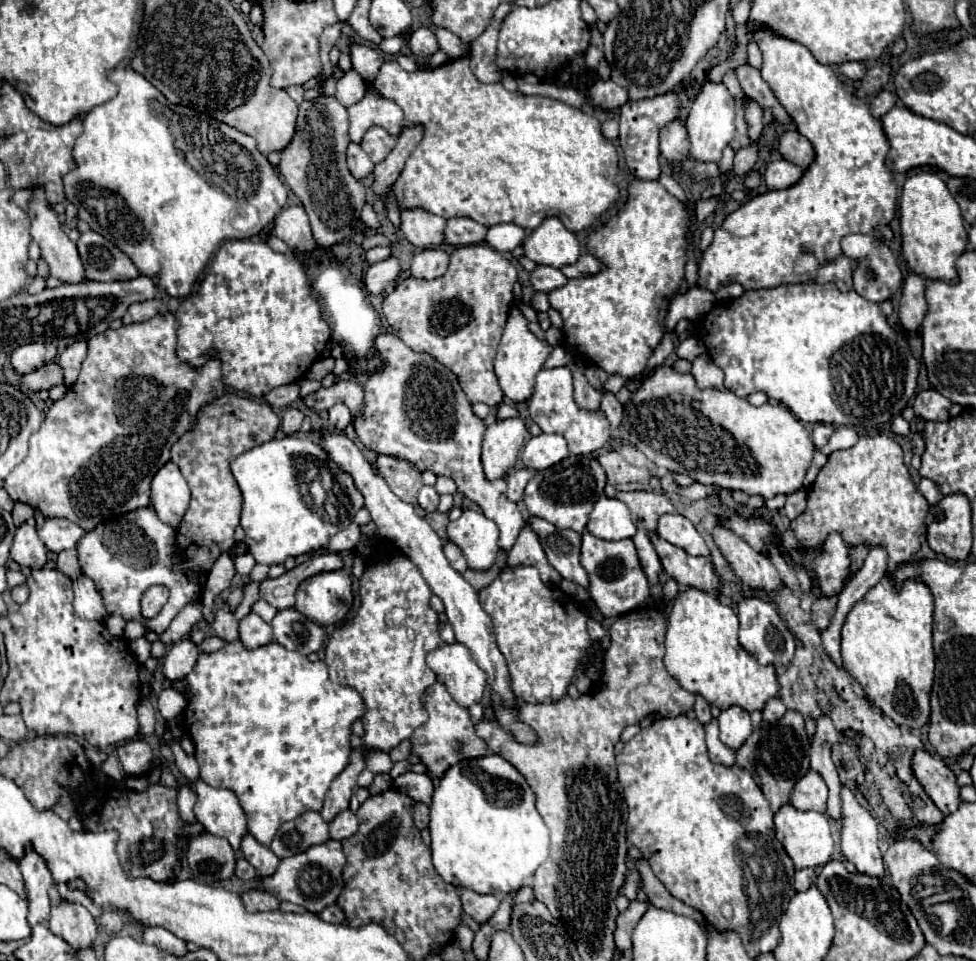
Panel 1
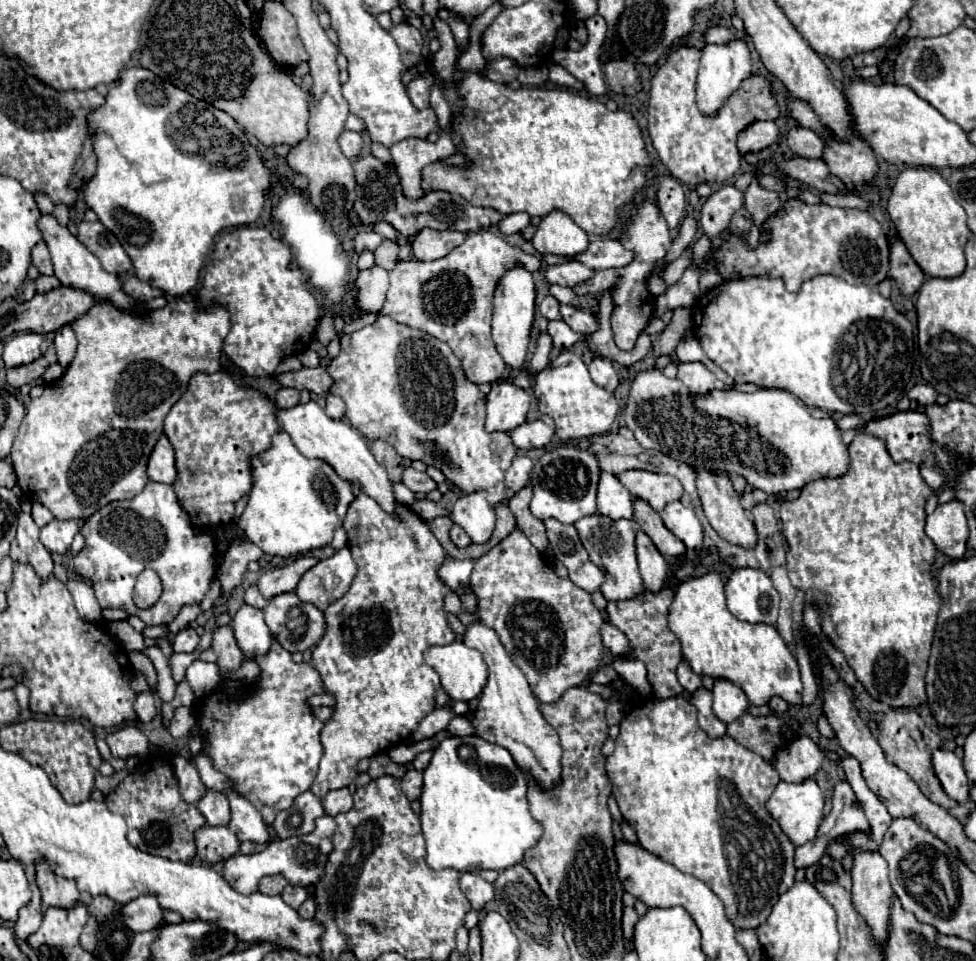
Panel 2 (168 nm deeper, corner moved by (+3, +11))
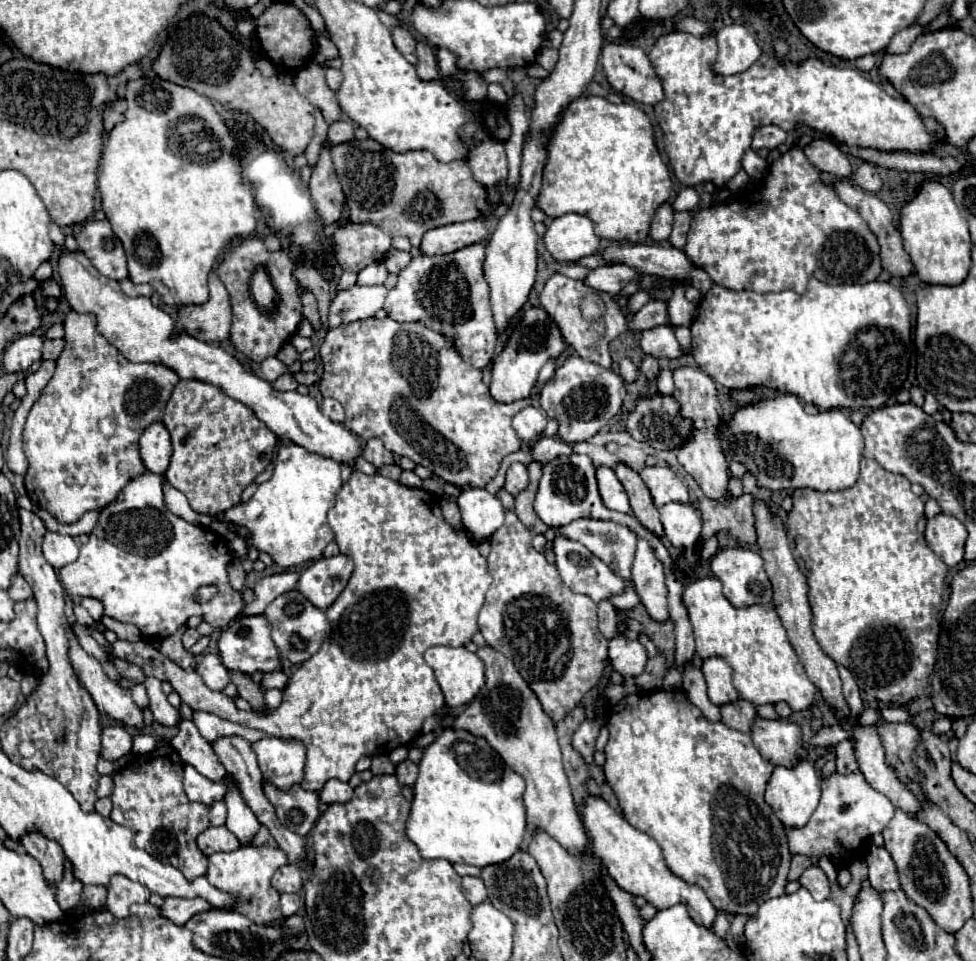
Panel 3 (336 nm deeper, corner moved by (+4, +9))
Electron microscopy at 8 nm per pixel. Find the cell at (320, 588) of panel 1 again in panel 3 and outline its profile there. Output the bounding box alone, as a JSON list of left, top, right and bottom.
[298,554,354,610]

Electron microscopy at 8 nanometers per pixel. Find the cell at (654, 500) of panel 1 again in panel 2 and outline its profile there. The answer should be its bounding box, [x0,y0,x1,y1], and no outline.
[617,470,683,512]

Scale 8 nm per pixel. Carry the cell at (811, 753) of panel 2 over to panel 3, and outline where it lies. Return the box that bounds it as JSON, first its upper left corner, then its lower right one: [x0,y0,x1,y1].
[750,716,806,766]

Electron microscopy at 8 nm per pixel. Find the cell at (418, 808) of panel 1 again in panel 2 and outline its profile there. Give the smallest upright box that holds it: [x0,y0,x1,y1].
[401,770,423,802]

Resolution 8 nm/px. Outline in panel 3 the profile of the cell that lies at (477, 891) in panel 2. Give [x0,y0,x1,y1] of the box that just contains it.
[462,876,488,906]

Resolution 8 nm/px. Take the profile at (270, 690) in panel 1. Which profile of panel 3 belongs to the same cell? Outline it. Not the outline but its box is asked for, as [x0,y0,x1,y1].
[252,738,306,790]

